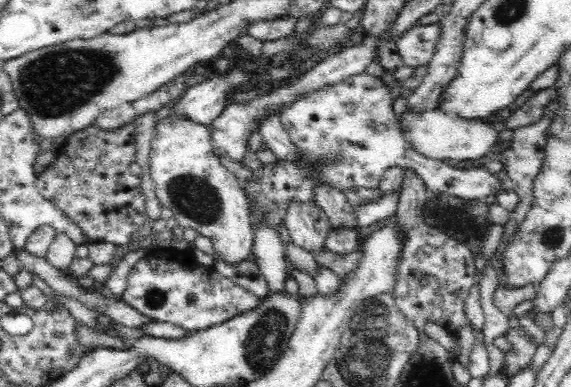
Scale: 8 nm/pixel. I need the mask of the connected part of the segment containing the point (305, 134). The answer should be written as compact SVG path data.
M365 70L333 83L332 86L316 88L304 94L298 94L292 102L280 106L278 113L284 129L288 131L288 137L296 145L296 157L298 160L277 159L275 162L262 164L261 162L249 160L251 164L253 179L246 181L244 193L251 210L251 217L258 227L272 227L276 229L285 223L288 216L288 207L294 202L314 203L317 186L330 185L345 194L353 188L377 188L382 180L385 170L390 167L400 167L404 170L416 171L428 191L447 194L456 198L476 200L487 197L489 194L499 193L503 189L502 181L496 174L490 173L483 168L470 167L460 168L447 165L441 160L432 160L422 157L420 153L407 146L402 140L400 125L394 117L392 103L395 100L392 88L385 84L380 77L374 77Z

